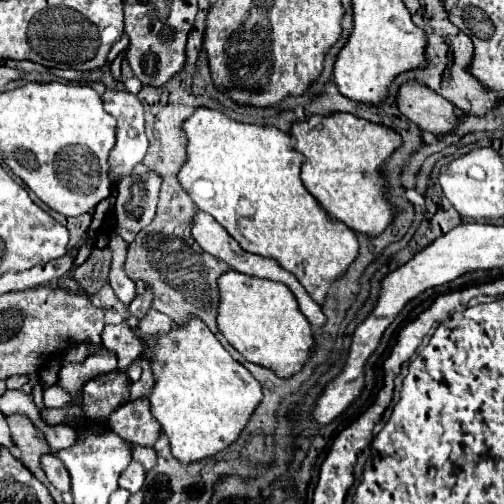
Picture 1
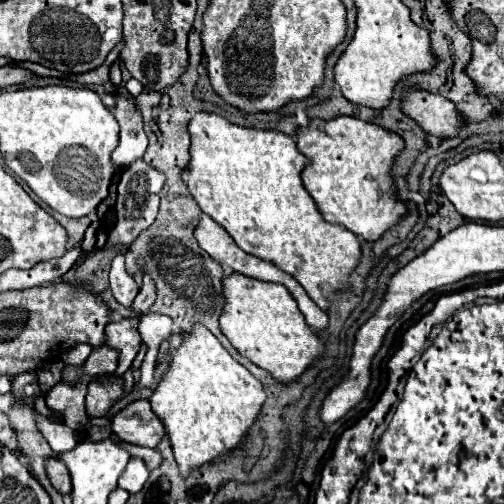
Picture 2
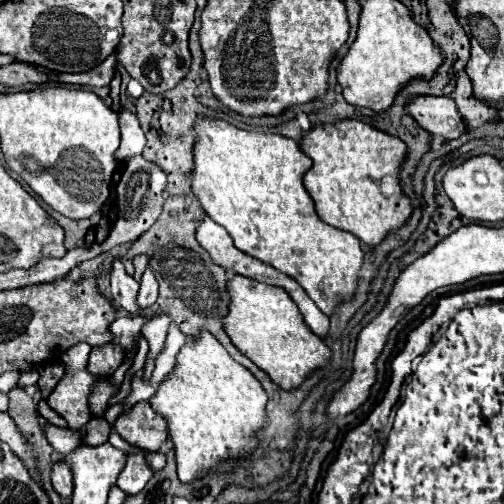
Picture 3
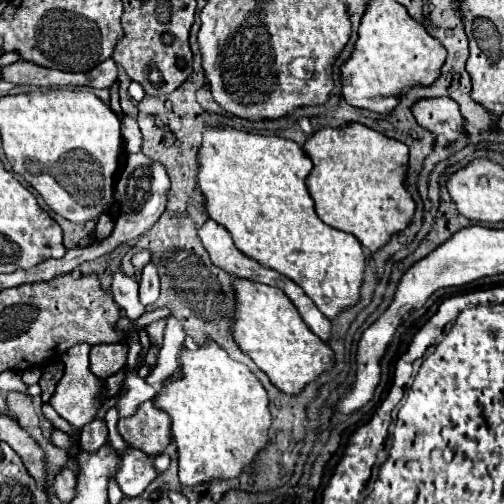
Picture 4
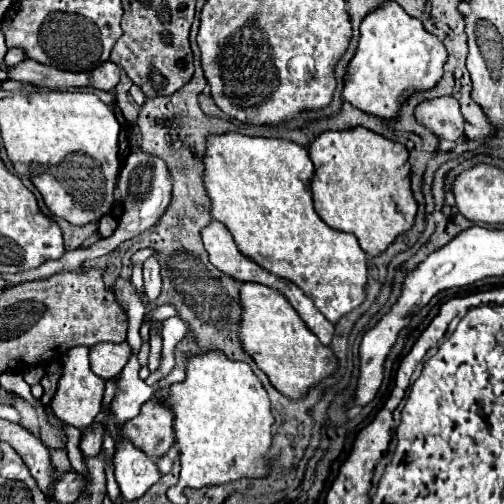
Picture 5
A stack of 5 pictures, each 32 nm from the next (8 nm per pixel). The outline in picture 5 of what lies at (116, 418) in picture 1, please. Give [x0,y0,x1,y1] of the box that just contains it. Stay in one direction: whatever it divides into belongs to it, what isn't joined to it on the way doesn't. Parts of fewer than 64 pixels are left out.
[122,330,196,460]

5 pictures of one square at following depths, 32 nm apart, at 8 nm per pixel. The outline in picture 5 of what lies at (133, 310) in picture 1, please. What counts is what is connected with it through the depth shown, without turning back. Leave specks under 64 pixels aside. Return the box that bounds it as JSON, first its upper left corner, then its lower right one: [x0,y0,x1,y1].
[143,254,160,300]

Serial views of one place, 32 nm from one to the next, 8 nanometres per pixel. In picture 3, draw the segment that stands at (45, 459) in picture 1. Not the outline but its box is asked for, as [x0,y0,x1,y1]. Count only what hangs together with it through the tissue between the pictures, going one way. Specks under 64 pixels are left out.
[52,462,72,500]

